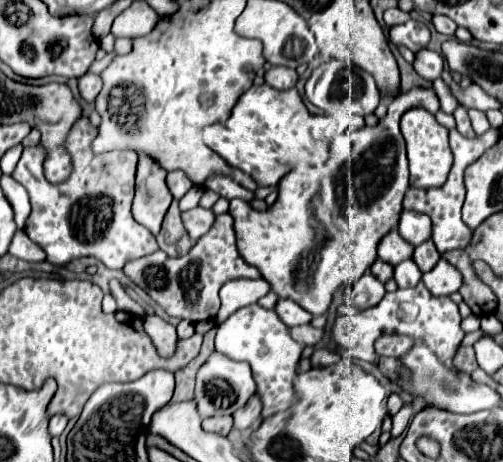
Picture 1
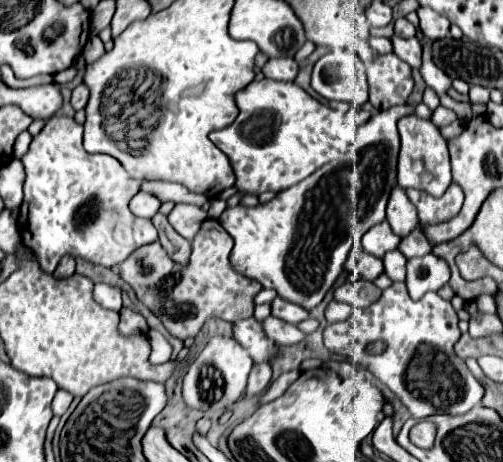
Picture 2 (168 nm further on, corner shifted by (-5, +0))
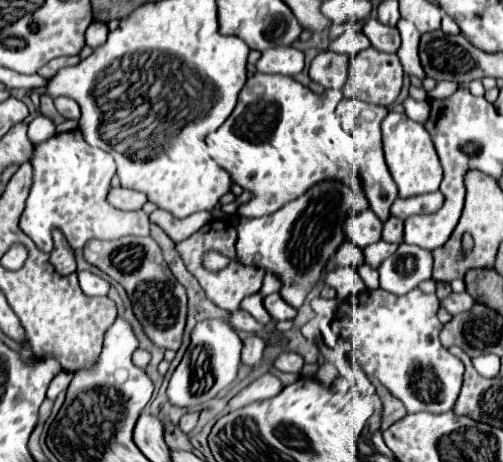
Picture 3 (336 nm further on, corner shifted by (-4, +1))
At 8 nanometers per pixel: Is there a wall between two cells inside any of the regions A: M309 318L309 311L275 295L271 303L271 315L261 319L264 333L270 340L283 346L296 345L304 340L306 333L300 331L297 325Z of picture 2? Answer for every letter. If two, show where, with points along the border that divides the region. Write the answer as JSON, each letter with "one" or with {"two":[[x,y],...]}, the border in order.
{"A":{"two":[[270,315],[283,320],[296,325]]}}

